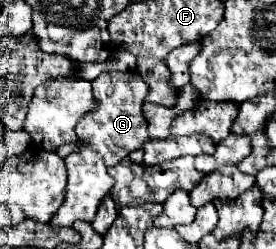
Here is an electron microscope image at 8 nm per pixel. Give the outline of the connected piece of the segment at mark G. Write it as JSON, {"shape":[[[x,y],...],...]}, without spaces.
{"shape":[[[101,73],[95,81],[91,81],[95,109],[85,115],[75,131],[87,145],[81,147],[77,153],[65,157],[67,165],[67,187],[65,187],[65,201],[59,207],[57,215],[49,221],[51,227],[71,227],[77,219],[93,221],[99,203],[113,187],[113,177],[105,171],[121,163],[129,153],[143,147],[147,141],[147,119],[143,115],[143,101],[147,95],[147,83],[141,75],[129,73]]]}

